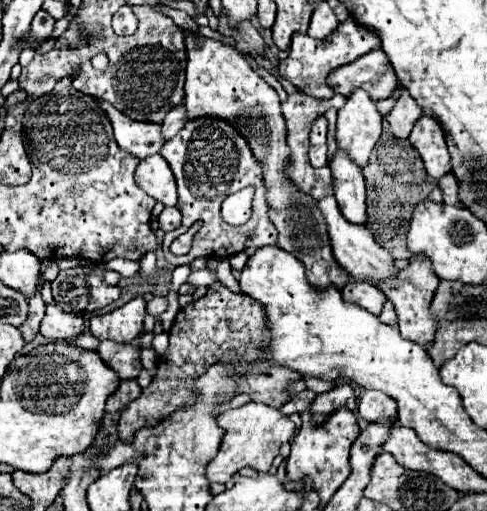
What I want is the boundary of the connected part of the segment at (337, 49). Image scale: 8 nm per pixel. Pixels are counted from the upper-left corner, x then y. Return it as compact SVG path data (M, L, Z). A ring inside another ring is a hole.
M347 17L343 23L337 25L337 29L331 35L327 35L325 39L319 39L319 41L311 39L309 35L299 35L297 33L291 41L289 57L279 63L279 73L289 83L293 83L301 93L305 93L309 97L315 97L315 99L331 99L335 93L325 83L327 75L333 69L337 69L341 65L347 65L347 63L353 63L357 57L363 57L369 51L379 49L379 47L381 47L381 41L371 29L359 25L353 17Z

